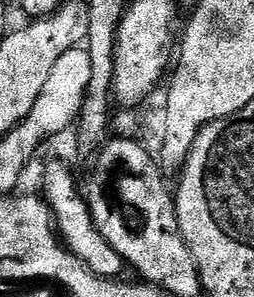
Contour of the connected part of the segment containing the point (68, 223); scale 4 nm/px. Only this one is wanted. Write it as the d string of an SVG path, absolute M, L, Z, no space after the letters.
M58 162L52 163L42 178L42 190L46 205L52 208L53 217L56 219L57 233L66 249L78 257L93 274L102 277L119 277L122 268L124 269L123 258L109 246L104 236L94 226L90 209L76 185L76 178L74 182L73 176L70 175L69 168L61 166Z

